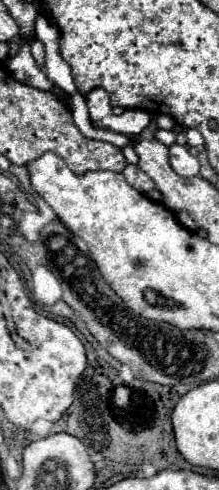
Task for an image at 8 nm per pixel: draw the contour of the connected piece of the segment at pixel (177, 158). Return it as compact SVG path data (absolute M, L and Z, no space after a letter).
M171 144L169 146L169 160L171 160L171 166L173 170L183 176L183 178L191 178L191 176L197 176L199 174L199 160L195 156L189 154L187 146L181 146L181 144Z

